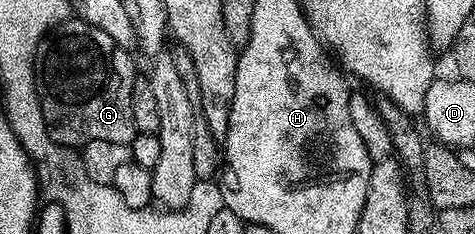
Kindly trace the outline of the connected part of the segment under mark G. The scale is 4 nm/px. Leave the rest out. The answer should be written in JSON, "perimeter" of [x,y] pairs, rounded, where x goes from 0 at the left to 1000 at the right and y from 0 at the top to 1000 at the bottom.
{"perimeter":[[[149,68],[114,124],[103,128],[80,192],[72,244],[72,321],[80,346],[80,406],[88,449],[88,491],[105,551],[105,603],[131,624],[171,632],[194,598],[236,598],[244,615],[272,615],[282,594],[278,513],[278,376],[286,303],[276,218],[253,205],[236,154],[194,120],[162,68]]]}

